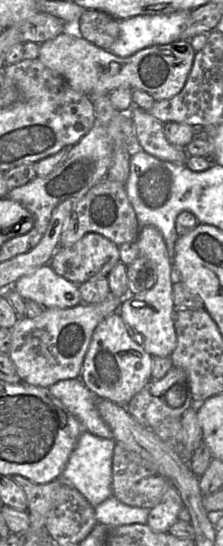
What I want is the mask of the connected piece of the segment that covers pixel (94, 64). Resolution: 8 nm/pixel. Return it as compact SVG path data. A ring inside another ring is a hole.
M63 33L40 45L38 60L63 77L72 89L90 97L110 95L113 90L127 86L132 90L145 91L155 101L161 101L173 98L181 92L191 71L195 54L188 40L178 40L167 45L148 47L123 58L83 38Z

